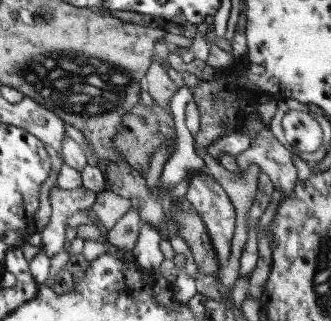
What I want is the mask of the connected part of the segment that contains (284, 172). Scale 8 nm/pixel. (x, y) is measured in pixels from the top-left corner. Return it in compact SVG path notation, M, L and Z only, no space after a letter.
M264 127L254 136L254 140L250 140L250 148L233 159L241 171L245 171L250 165L256 165L279 191L280 199L285 199L292 195L294 183L298 180L291 161L292 155L293 152L284 149L268 127Z

